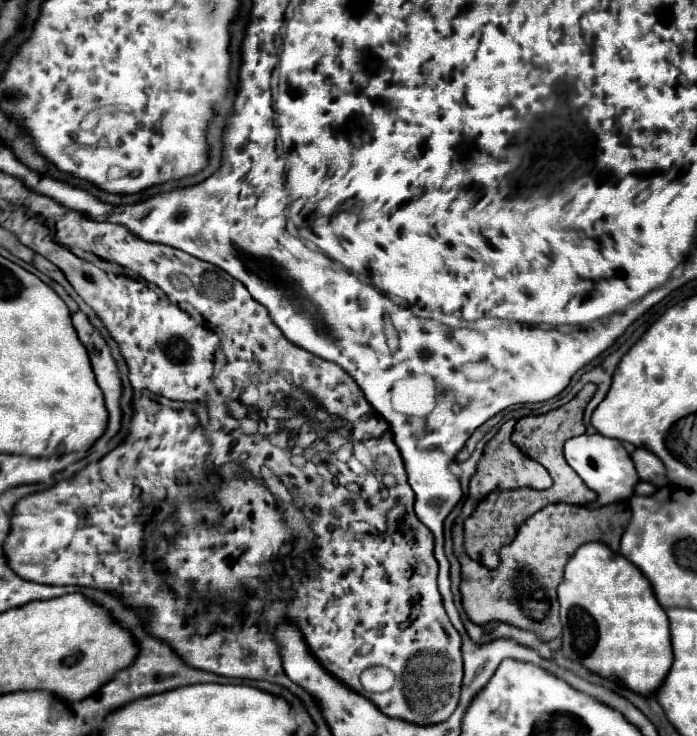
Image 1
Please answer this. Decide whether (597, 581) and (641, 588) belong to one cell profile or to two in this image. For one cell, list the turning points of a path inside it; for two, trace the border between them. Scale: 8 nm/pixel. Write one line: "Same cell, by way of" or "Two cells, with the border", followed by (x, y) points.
Same cell, by way of (632, 589)

